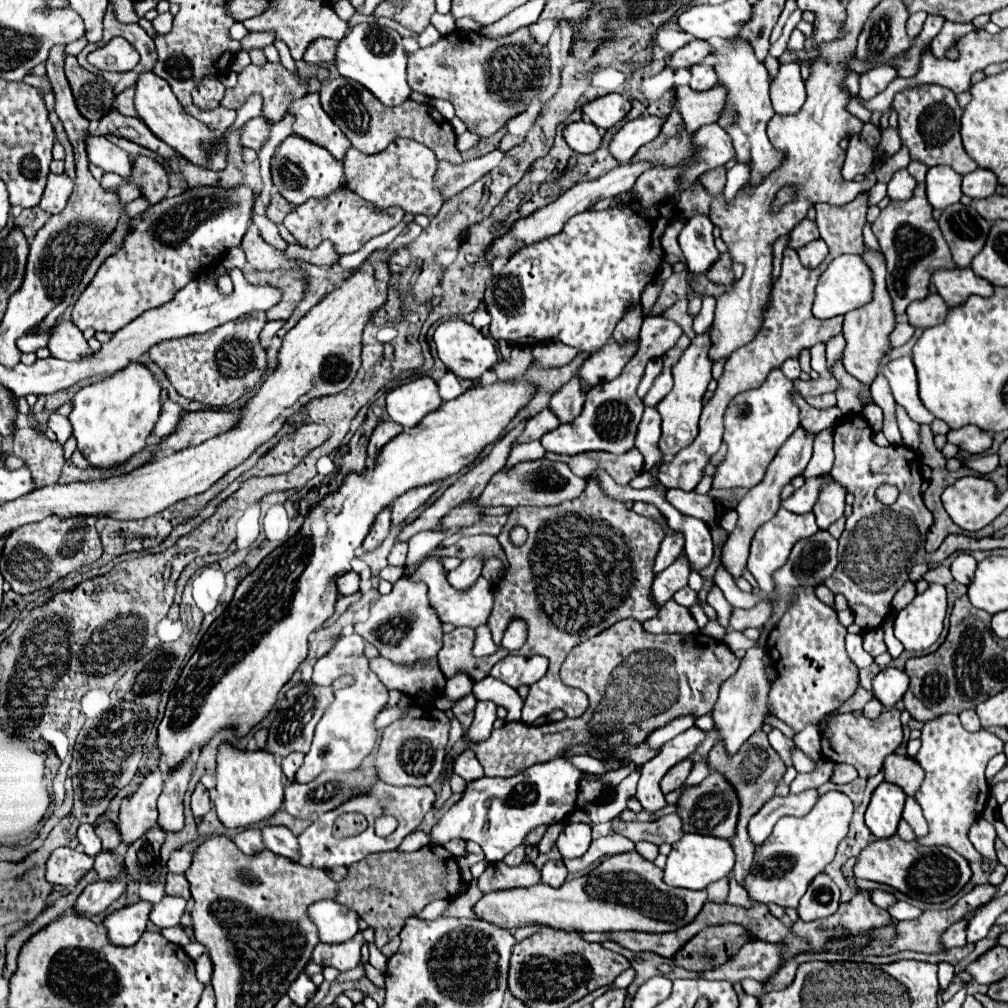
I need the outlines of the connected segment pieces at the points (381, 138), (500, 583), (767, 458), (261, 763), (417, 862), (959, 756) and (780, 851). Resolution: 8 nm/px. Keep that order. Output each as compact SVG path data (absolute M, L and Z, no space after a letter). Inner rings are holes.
M337 78L337 80L327 80L323 82L321 90L321 106L325 112L333 118L333 122L341 128L341 132L349 138L349 142L361 150L363 154L377 154L385 150L393 140L397 138L411 138L435 152L439 160L449 160L453 164L461 164L461 152L457 150L457 136L447 120L435 120L429 112L429 104L419 104L411 98L407 98L403 104L395 108L387 108L367 92L359 82L347 80L347 78Z
M593 478L587 480L583 496L567 500L565 504L547 508L513 508L499 534L509 568L493 586L493 610L487 620L493 642L499 646L499 650L485 658L473 658L471 646L474 644L475 630L455 628L443 636L443 648L439 650L441 672L445 678L451 678L455 672L463 670L473 682L489 676L493 664L507 656L507 650L501 646L505 626L515 614L523 614L529 626L529 638L525 646L517 650L517 654L541 654L549 658L549 670L545 678L529 688L529 696L523 706L523 720L537 720L555 708L561 708L569 718L581 716L587 708L587 696L583 696L583 692L577 688L563 686L559 678L561 662L573 646L603 632L611 624L625 618L637 618L643 622L657 614L659 608L649 608L647 588L653 580L653 558L663 538L665 532L657 522L637 516L621 500L611 500L611 496L607 498L603 488L599 488L599 482ZM517 524L525 526L529 532L529 538L523 546L513 546L509 542L509 530ZM577 554L595 554L595 564L583 568ZM615 576L619 576L619 580L615 580ZM569 596L575 596L579 606L569 606ZM615 598L621 598L621 604L613 608L613 602L617 602Z
M773 370L759 388L741 392L739 396L735 396L735 400L731 400L725 412L725 436L723 436L723 440L727 442L727 456L717 466L719 472L713 474L714 489L731 486L751 488L763 480L769 462L775 458L781 444L799 426L799 410L791 402L789 396L791 390L793 382L787 380L781 370Z
M229 742L219 746L217 754L217 786L213 802L219 820L227 828L249 826L275 814L283 804L283 770L277 758L267 750L239 750Z
M423 846L415 852L375 852L347 868L347 876L339 882L335 902L355 910L373 930L375 946L383 948L399 934L409 916L419 914L431 900L451 900L461 890L461 874L455 856L443 846Z
M943 714L935 720L929 720L921 732L923 744L915 760L925 770L925 780L915 798L923 808L929 834L917 838L917 844L949 846L969 862L983 862L983 856L969 840L969 828L979 820L979 814L983 812L991 794L985 768L995 754L1003 752L1003 742L985 728L979 732L967 732L961 726L957 714Z
M831 790L823 794L813 810L803 816L783 816L771 836L755 850L753 868L745 880L751 898L769 904L775 902L783 908L797 908L801 896L805 894L809 882L825 870L825 866L835 858L839 842L849 832L849 822L853 816L853 802L847 794Z

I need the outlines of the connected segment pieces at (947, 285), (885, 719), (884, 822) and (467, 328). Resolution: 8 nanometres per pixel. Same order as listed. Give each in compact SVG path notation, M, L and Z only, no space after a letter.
M971 268L937 270L933 274L933 284L949 308L963 304L971 294L991 296L993 292L993 286L987 280L979 278Z
M891 708L883 712L877 720L869 720L865 716L853 716L853 714L841 714L831 720L829 730L825 732L825 738L829 740L831 750L835 752L835 758L839 762L847 762L857 768L861 778L871 778L883 768L883 760L897 750L897 746L903 742L903 730L899 720L899 710Z
M889 782L877 786L865 812L865 824L875 834L875 838L889 838L897 832L905 800L907 794L903 788Z
M445 320L437 326L435 336L433 336L435 344L437 344L437 354L443 360L443 364L455 372L459 378L469 378L469 380L477 380L485 370L493 368L497 364L497 352L493 342L481 334L481 330L477 330L473 324L465 322L465 320Z

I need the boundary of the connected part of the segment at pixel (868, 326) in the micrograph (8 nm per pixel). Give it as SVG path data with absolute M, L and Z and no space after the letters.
M865 246L861 258L867 262L867 266L873 272L875 288L873 288L873 298L869 304L865 304L865 308L857 308L855 312L847 312L847 316L845 316L843 334L845 334L847 346L843 352L843 364L851 376L855 376L857 380L861 380L865 384L871 384L879 372L879 360L891 348L887 336L895 328L895 314L893 314L891 298L885 288L885 256L879 250L871 250Z

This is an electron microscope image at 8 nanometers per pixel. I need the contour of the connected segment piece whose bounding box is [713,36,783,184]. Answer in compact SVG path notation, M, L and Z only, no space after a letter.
M735 36L731 40L725 40L725 44L717 50L713 50L713 56L717 58L717 64L713 66L717 72L717 78L721 80L721 86L727 88L727 100L723 106L723 112L719 114L717 124L731 136L733 148L737 152L737 162L747 162L751 166L751 184L757 184L767 176L771 170L775 170L783 162L783 154L775 152L771 148L771 142L765 134L767 122L773 118L775 110L769 100L769 76L763 66L755 58L755 52L747 40Z

